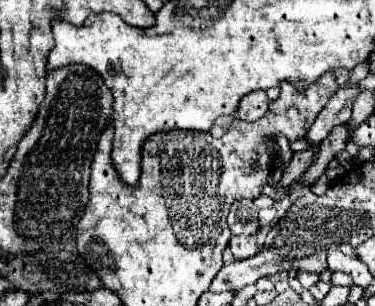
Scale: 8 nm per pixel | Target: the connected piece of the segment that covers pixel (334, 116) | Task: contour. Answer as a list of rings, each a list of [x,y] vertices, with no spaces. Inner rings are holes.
[[[353,85],[353,87],[341,87],[327,103],[327,107],[317,115],[315,123],[311,125],[311,129],[307,131],[305,135],[305,141],[309,147],[319,147],[319,143],[329,135],[329,131],[335,127],[335,125],[341,125],[341,123],[347,123],[349,117],[351,117],[351,105],[353,105],[353,99],[359,95],[359,87]]]

